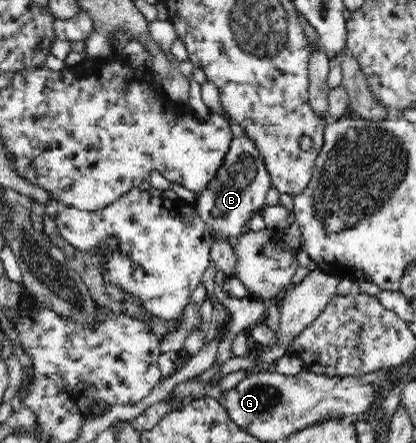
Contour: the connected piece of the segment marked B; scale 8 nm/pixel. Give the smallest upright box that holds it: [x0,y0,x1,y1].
[195,136,272,243]

